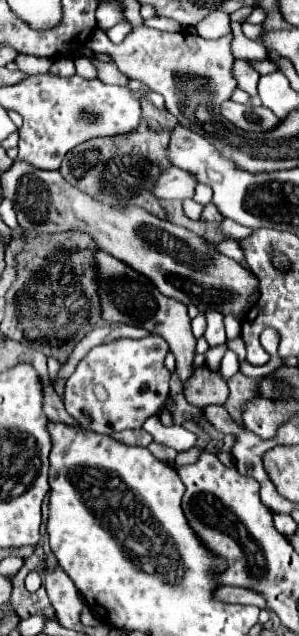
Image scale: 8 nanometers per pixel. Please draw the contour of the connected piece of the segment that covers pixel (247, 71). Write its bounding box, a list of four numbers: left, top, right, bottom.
[233,59,259,99]

